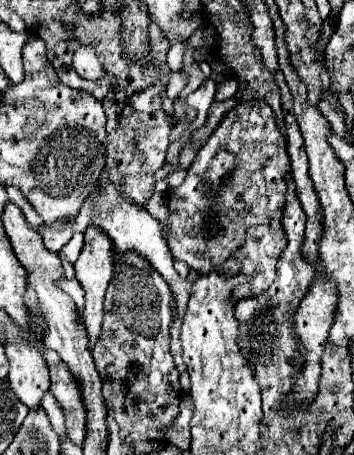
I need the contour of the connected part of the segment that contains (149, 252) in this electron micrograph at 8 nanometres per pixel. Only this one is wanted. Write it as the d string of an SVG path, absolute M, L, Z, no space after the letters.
M110 180L104 186L96 186L92 196L94 196L94 200L86 200L80 214L76 214L68 222L60 220L60 222L54 222L54 224L42 224L40 226L40 236L42 236L42 242L44 242L46 250L58 252L72 238L74 232L84 232L88 226L98 226L114 240L114 246L120 254L132 252L132 254L144 258L164 278L164 282L168 284L168 288L172 290L172 294L176 298L176 318L182 318L184 312L186 312L186 300L190 298L190 292L192 292L192 282L180 280L178 272L174 270L174 258L172 258L172 254L168 250L168 244L162 236L160 224L150 216L148 210L140 208L130 198L124 198L120 194L118 186Z

